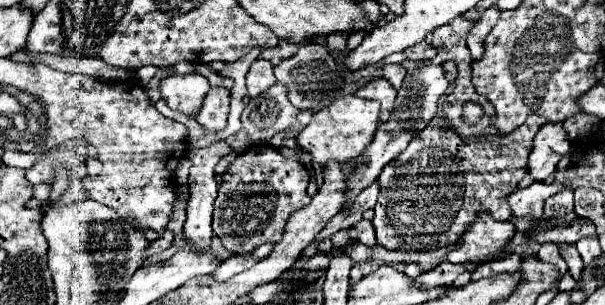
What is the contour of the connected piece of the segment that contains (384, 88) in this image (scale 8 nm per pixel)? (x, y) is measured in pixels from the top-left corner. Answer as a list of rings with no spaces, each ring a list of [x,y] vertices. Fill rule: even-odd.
[[[381,76],[381,78],[375,78],[371,82],[367,82],[365,86],[361,86],[357,90],[357,96],[363,96],[363,98],[369,98],[369,100],[377,100],[381,102],[381,120],[385,122],[393,110],[393,102],[395,102],[395,96],[397,96],[397,90]]]

